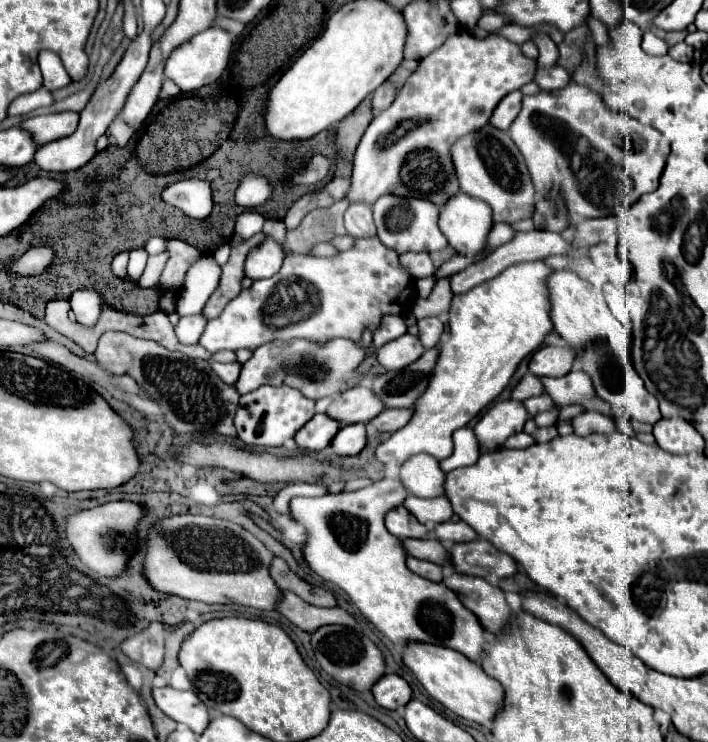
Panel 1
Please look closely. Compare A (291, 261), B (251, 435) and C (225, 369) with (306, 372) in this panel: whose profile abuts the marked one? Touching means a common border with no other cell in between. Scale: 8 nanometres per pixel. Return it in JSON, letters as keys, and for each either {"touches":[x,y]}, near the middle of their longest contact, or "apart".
{"A":{"touches":[306,339]},"B":{"touches":[283,385]},"C":{"touches":[239,374]}}

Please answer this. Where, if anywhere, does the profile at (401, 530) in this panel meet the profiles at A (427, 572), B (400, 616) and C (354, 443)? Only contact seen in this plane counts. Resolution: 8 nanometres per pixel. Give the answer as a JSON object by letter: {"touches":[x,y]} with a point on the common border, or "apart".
{"A":"apart","B":{"touches":[385,525]},"C":"apart"}

